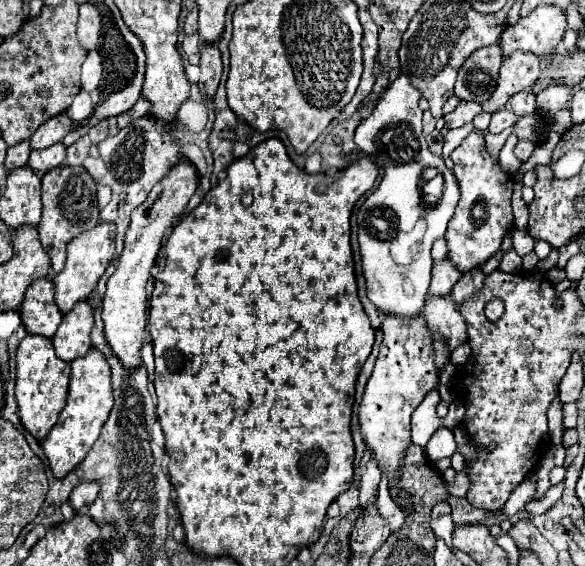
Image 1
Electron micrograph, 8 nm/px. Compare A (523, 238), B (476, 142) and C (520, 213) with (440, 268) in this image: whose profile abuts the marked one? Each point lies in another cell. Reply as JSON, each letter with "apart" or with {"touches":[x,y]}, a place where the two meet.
{"A":"apart","B":{"touches":[455,265]},"C":"apart"}

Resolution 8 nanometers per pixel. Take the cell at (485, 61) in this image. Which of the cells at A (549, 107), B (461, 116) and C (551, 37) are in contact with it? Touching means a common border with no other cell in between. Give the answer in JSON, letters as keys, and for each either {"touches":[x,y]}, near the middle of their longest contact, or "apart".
{"A":"apart","B":{"touches":[471,100]},"C":{"touches":[500,49]}}

